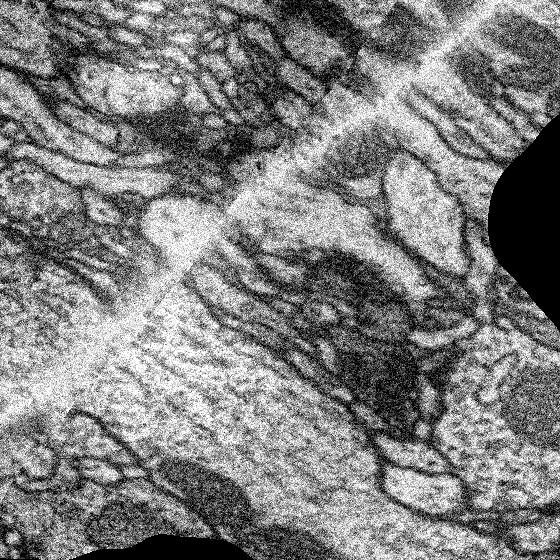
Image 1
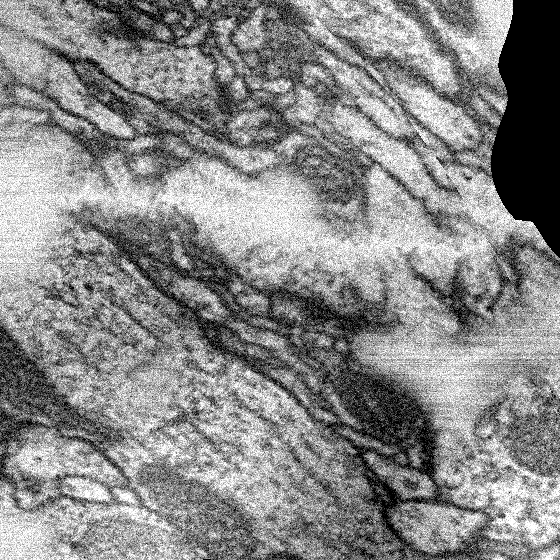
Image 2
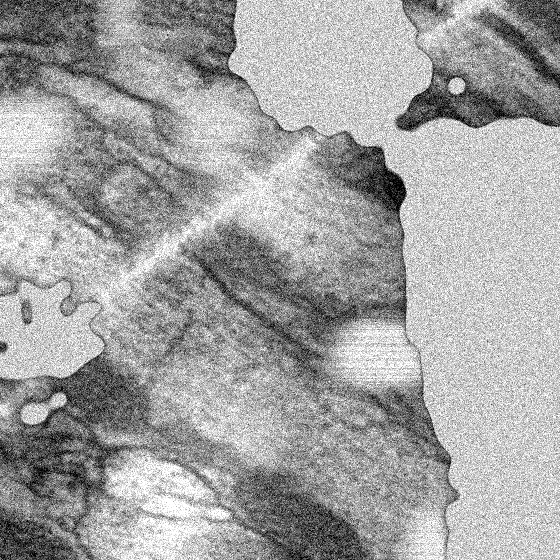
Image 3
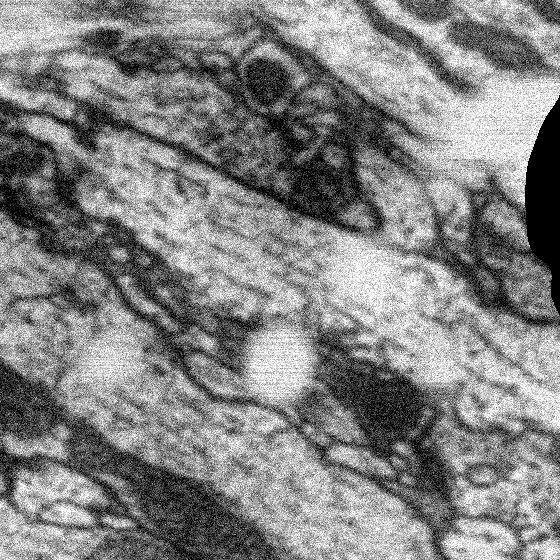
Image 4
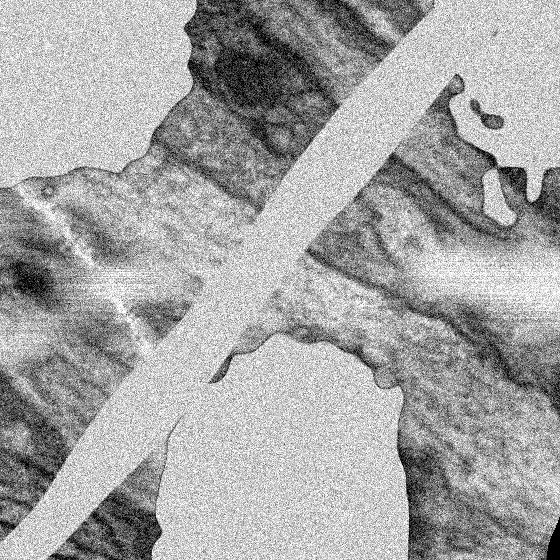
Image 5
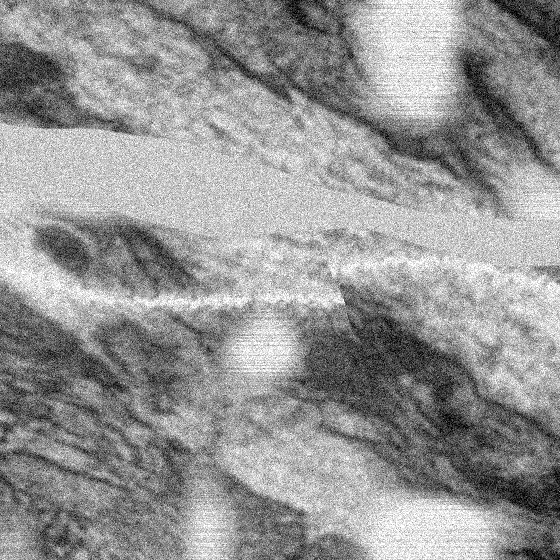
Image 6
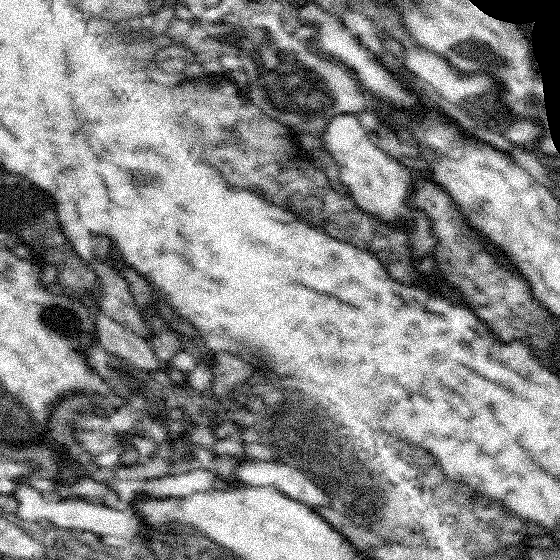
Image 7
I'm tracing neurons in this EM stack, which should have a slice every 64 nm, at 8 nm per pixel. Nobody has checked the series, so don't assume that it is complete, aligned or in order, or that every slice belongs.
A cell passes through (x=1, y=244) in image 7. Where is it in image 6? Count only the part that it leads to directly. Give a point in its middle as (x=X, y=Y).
(x=6, y=99)

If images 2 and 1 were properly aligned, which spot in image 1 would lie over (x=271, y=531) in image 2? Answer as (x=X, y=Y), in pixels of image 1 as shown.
(x=272, y=503)

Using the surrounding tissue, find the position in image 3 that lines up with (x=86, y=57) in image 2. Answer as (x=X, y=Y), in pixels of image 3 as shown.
(x=156, y=96)

